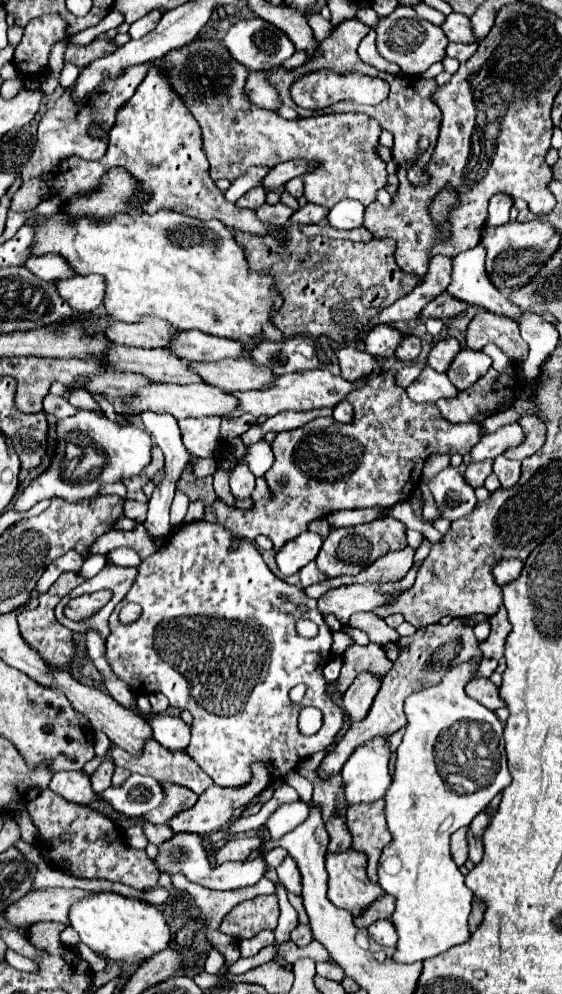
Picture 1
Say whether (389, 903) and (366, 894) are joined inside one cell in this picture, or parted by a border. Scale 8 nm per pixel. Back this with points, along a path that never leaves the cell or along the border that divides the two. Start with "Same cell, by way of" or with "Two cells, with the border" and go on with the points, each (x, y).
Two cells, with the border (354, 919), (360, 919), (361, 916), (364, 916), (369, 906), (386, 893)

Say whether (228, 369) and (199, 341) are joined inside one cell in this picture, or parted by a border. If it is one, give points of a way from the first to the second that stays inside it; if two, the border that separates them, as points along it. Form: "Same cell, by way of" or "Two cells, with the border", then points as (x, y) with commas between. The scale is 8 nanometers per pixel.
Two cells, with the border (190, 362), (213, 363), (220, 362), (224, 359), (238, 360), (239, 358), (241, 358)

